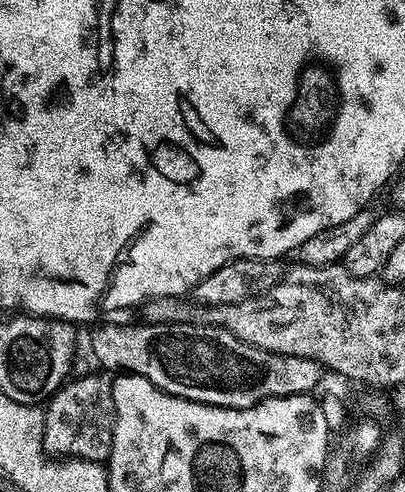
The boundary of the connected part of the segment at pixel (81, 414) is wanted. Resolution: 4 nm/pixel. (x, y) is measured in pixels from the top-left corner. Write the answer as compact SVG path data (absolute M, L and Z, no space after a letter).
M105 371L96 372L66 380L44 406L45 430L41 447L50 458L108 462L117 418L113 377Z

